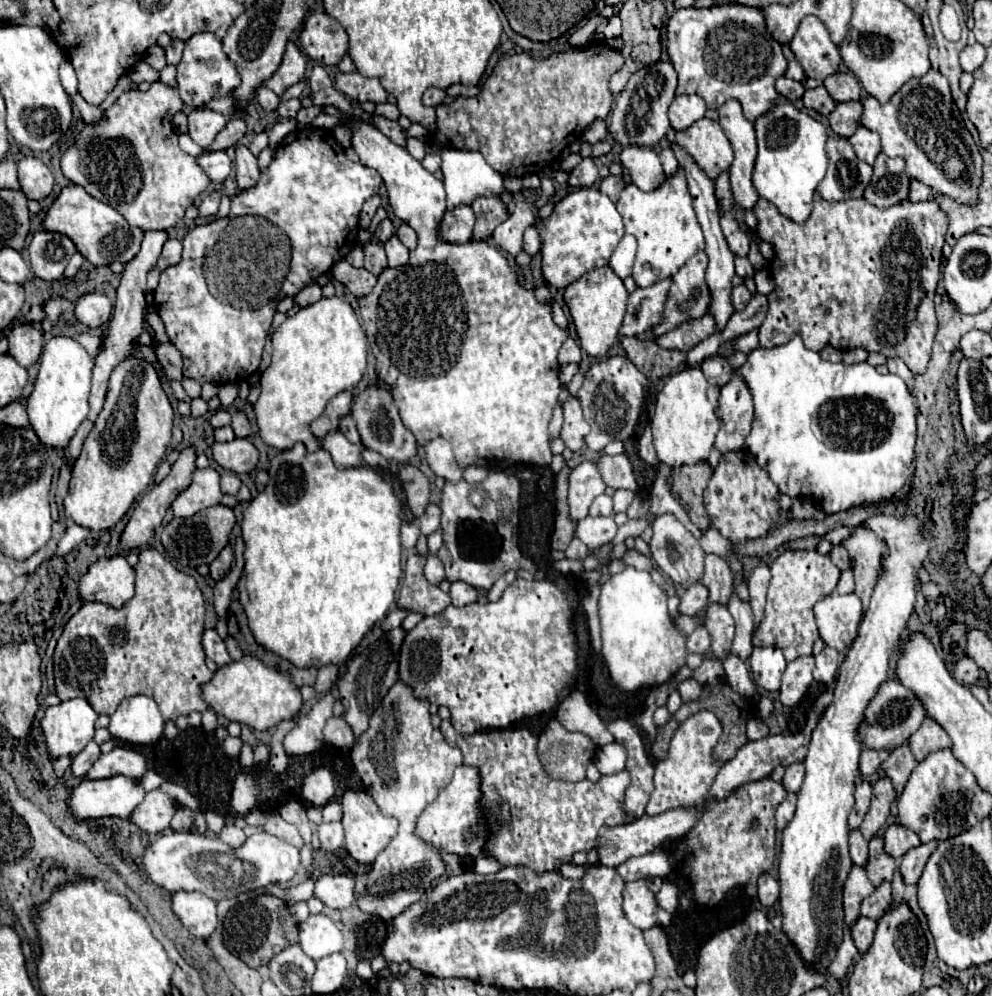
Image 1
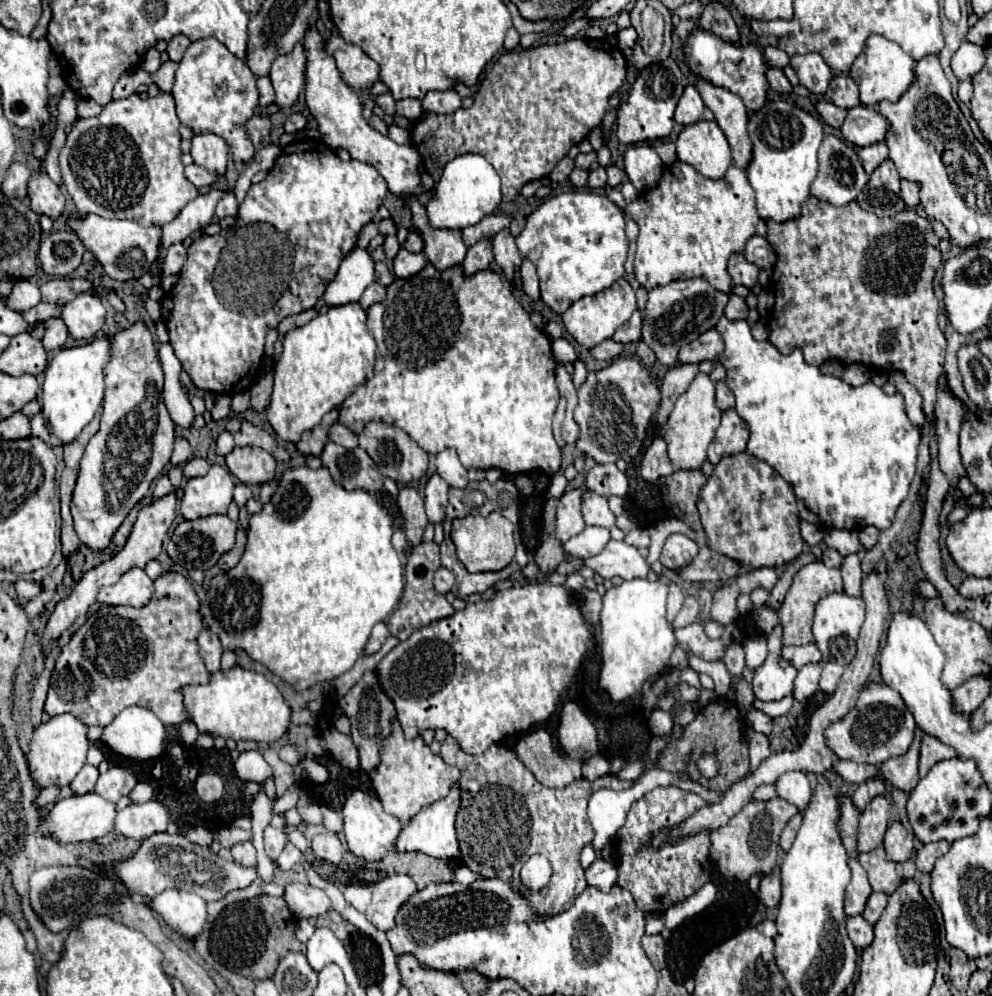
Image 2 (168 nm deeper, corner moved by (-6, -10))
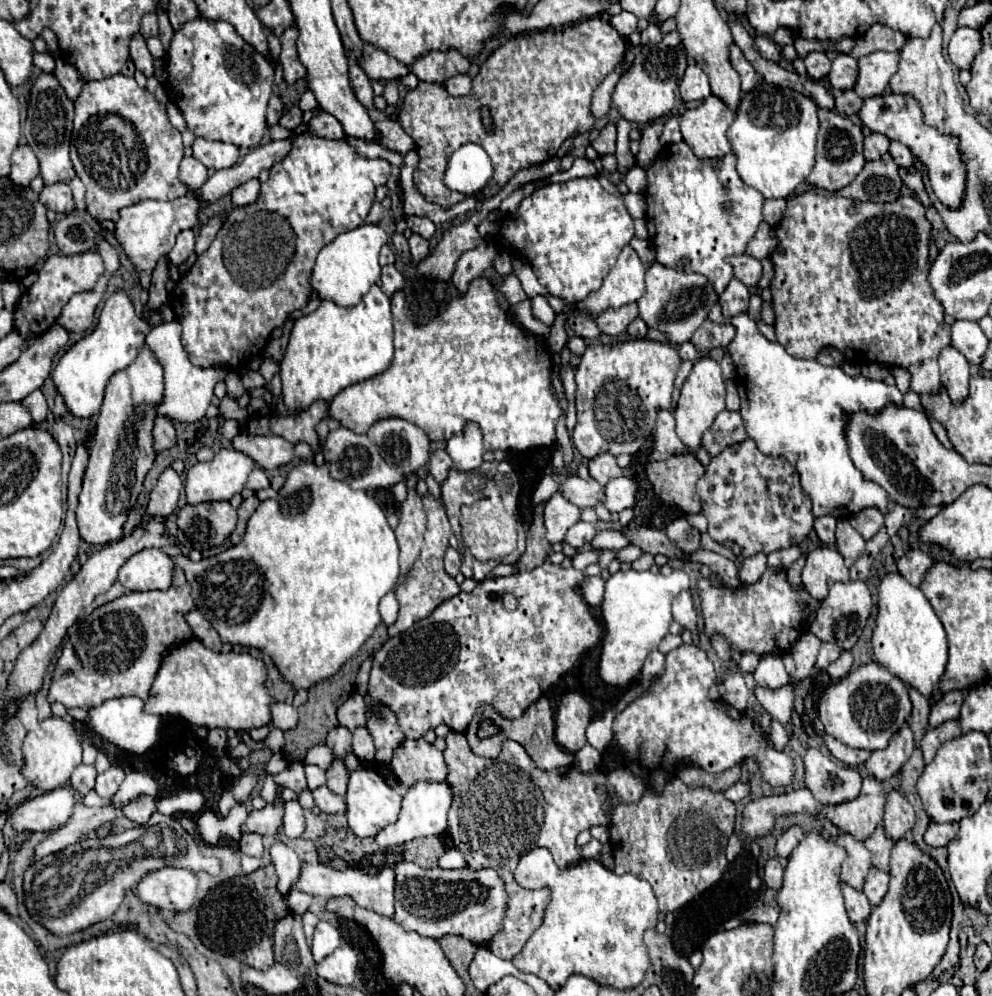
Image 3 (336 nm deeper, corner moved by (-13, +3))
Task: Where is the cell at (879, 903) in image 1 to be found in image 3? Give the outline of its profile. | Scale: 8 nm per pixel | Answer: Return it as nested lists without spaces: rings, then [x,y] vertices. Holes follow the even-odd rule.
[[[871,868],[869,876],[865,880],[865,888],[863,888],[863,892],[869,898],[869,902],[873,906],[877,906],[885,898],[887,890],[889,890],[889,874],[887,872],[881,872],[877,868]]]

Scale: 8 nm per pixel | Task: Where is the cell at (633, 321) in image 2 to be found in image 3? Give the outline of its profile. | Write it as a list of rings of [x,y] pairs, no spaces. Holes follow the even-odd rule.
[[[625,304],[623,308],[619,310],[607,310],[603,314],[599,314],[595,318],[597,326],[601,328],[603,334],[607,336],[617,336],[617,334],[623,334],[627,330],[627,326],[639,316],[637,312],[637,304]]]

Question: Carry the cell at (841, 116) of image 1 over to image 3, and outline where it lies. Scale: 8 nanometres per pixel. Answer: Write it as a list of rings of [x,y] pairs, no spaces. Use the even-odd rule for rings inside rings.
[[[883,94],[883,96],[867,98],[861,106],[859,118],[871,132],[879,132],[891,140],[899,140],[901,144],[905,144],[913,152],[913,156],[929,168],[931,188],[945,206],[957,208],[961,204],[965,192],[965,166],[957,150],[957,138],[941,136],[935,128],[923,124],[921,108],[913,98],[901,94]]]

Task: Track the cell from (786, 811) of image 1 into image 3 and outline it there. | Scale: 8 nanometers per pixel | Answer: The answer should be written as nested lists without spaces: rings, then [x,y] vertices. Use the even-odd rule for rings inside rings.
[[[791,826],[779,840],[777,840],[777,846],[775,846],[775,850],[777,850],[777,854],[781,856],[781,858],[789,858],[789,854],[793,852],[793,848],[797,846],[797,842],[801,840],[805,836],[805,832],[801,830],[801,826]]]

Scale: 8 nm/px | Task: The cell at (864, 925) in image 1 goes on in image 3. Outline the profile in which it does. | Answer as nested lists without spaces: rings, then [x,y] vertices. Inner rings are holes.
[[[841,884],[841,890],[843,890],[843,898],[845,898],[845,908],[847,908],[847,914],[849,914],[849,920],[853,924],[859,924],[859,922],[867,922],[869,916],[871,916],[871,904],[867,900],[867,896],[847,884]]]

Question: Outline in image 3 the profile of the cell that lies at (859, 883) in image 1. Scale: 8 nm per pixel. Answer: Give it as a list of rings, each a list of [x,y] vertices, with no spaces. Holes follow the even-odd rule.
[[[843,834],[837,838],[837,844],[841,844],[847,850],[847,860],[841,866],[841,880],[849,884],[851,888],[863,890],[865,876],[869,874],[871,864],[871,852],[863,846],[861,840],[855,840],[851,834]]]

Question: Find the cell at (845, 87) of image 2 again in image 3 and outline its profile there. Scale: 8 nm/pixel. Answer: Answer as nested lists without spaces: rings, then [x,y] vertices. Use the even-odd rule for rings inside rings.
[[[839,54],[833,60],[831,72],[829,72],[829,80],[831,80],[833,88],[851,90],[857,84],[857,76],[859,76],[859,68],[857,68],[857,60],[853,56]]]

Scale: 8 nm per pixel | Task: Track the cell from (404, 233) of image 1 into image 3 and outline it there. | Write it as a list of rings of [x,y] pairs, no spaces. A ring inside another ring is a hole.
[[[409,216],[409,218],[407,218],[407,224],[409,224],[409,228],[411,228],[415,234],[419,234],[419,236],[423,236],[423,238],[427,238],[427,240],[435,234],[435,224],[433,224],[429,218]]]

